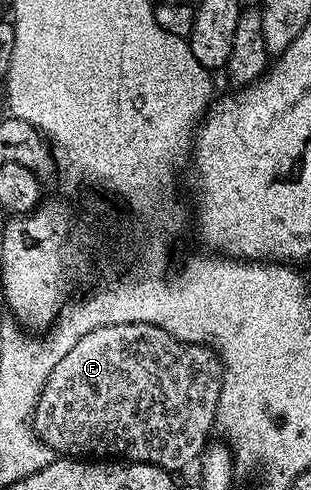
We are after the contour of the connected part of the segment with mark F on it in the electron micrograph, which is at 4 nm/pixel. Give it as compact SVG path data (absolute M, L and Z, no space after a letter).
M131 322L130 324L116 324L115 326L103 326L83 334L63 358L59 358L59 366L51 370L43 390L39 394L39 402L33 411L33 430L38 440L46 444L54 453L65 458L120 458L125 462L135 464L153 464L156 468L174 470L173 468L185 468L189 463L196 461L210 443L211 433L215 428L217 418L217 403L221 393L221 360L212 348L204 344L188 344L175 339L167 330L163 330L154 324L143 322Z

